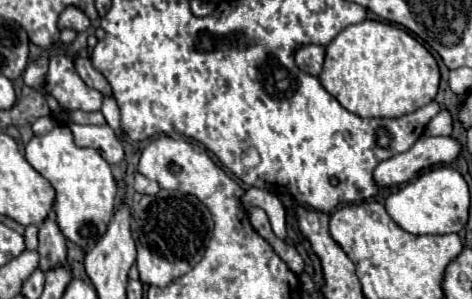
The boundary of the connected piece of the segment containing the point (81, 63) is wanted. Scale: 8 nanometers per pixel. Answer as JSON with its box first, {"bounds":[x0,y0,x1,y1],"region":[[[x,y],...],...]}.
{"bounds":[75,57,113,97],"region":[[[77,57],[75,67],[77,67],[77,73],[81,75],[81,79],[83,79],[89,87],[101,91],[101,93],[107,95],[107,97],[113,95],[109,81],[107,81],[107,79],[105,79],[105,77],[103,77],[103,75],[101,75],[93,65],[91,65],[91,61],[89,61],[87,57]]]}

